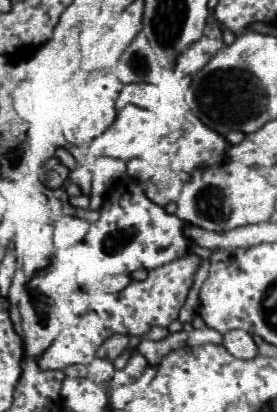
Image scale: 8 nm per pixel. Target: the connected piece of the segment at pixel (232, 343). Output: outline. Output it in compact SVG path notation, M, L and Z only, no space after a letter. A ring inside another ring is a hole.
M240 329L228 331L224 335L224 343L222 345L238 359L254 359L258 355L258 347L256 347L252 335L246 333L246 331L240 331Z

